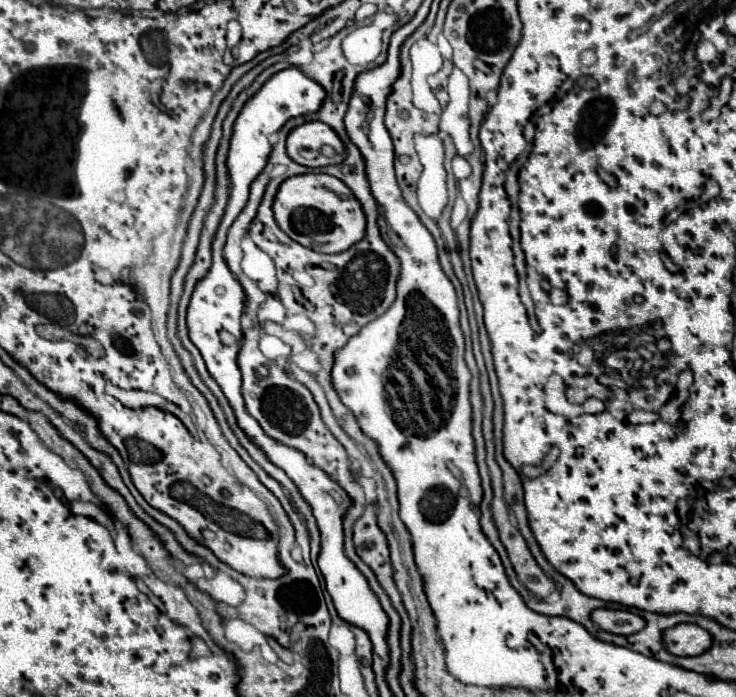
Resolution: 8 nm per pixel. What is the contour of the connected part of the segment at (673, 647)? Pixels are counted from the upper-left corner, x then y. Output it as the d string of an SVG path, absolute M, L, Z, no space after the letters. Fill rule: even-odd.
M681 623L667 629L663 639L665 639L667 651L671 651L673 655L683 655L683 657L701 655L713 643L713 635L707 629L693 623Z

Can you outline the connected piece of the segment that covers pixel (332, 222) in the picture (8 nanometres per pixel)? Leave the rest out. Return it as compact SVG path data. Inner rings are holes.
M305 173L281 183L273 203L279 227L297 243L319 253L341 253L365 237L365 213L353 191L327 173Z

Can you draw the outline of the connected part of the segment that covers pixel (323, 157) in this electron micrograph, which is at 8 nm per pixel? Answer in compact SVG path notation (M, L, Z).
M309 121L291 131L287 153L293 161L307 167L325 167L341 163L347 157L345 143L323 121Z

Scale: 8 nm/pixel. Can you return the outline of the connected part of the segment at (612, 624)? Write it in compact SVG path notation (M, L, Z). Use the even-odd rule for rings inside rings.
M595 609L591 619L601 625L601 629L619 635L633 635L647 625L641 615L635 615L627 609Z

